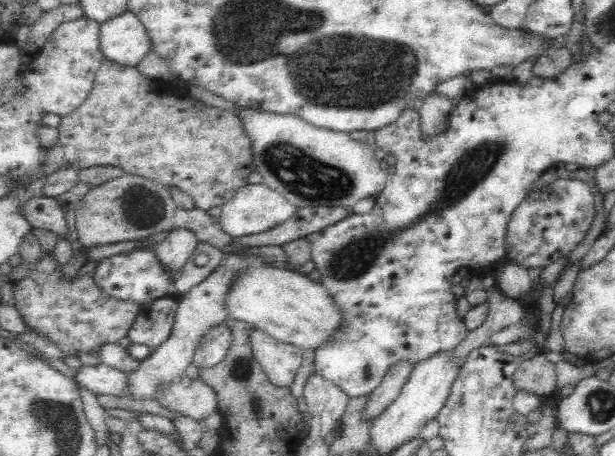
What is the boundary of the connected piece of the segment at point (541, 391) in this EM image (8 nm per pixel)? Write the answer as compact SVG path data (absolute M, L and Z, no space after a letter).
M539 353L532 359L520 361L512 378L517 390L529 391L544 398L552 394L556 388L555 364Z

